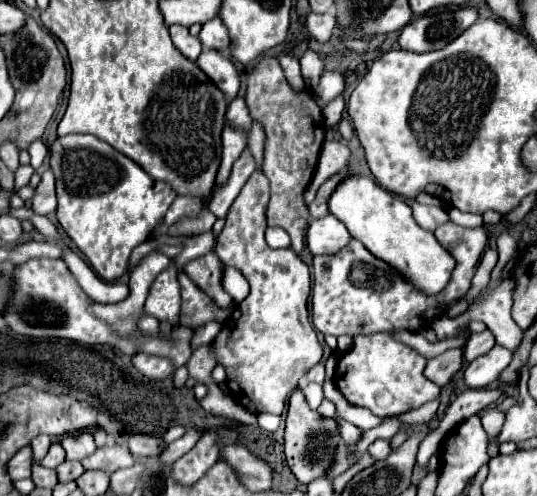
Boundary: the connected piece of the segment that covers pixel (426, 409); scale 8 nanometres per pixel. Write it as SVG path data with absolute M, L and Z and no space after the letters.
M436 398L436 400L432 400L432 402L426 402L426 404L422 404L420 408L410 410L410 412L400 414L400 416L402 416L404 424L426 424L426 422L436 414L438 404L440 404L440 398Z

